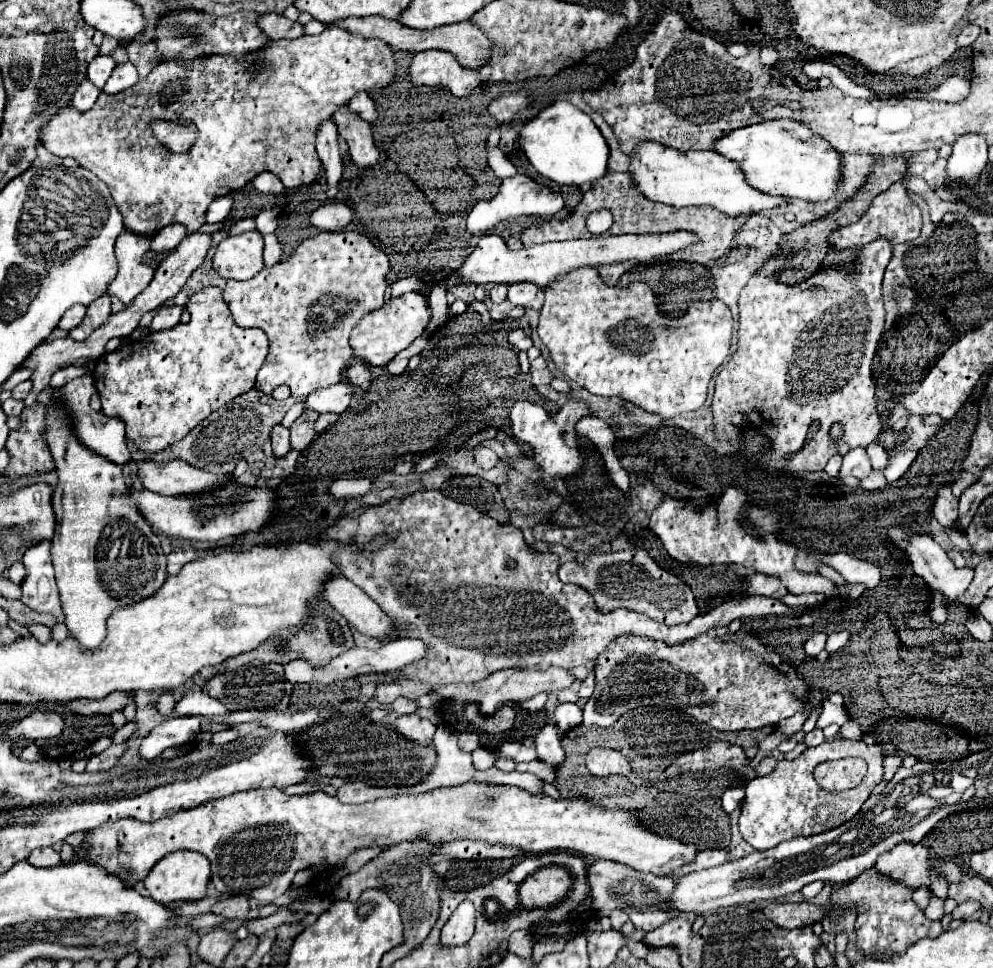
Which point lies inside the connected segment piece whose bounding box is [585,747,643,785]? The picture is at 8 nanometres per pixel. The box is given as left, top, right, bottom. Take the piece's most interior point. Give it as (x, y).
(600, 761)

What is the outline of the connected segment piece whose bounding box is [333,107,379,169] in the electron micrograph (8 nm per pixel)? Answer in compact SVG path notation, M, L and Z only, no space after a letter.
M341 107L333 115L333 119L337 121L339 135L349 143L351 161L359 169L373 167L379 161L379 151L371 135L371 125L365 121L359 121L359 117L351 117L351 113L347 113L347 107Z

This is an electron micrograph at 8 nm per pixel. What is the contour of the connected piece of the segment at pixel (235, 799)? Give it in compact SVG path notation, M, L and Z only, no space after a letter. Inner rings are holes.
M463 783L455 787L433 789L419 795L397 795L387 799L375 799L371 803L361 805L343 805L333 795L323 791L305 793L305 795L285 795L281 789L253 789L251 793L233 793L231 797L223 797L219 801L207 801L199 805L199 809L187 809L187 813L175 813L175 817L161 817L159 821L135 821L135 819L119 819L115 823L105 823L87 833L85 843L89 845L89 859L99 863L109 873L119 875L127 883L135 883L143 879L151 867L165 857L167 853L189 849L209 857L211 861L211 877L213 885L219 893L241 895L247 893L261 903L271 903L281 897L293 881L293 875L299 869L313 867L317 863L327 861L333 869L341 869L345 859L363 847L393 847L403 841L427 841L431 845L449 843L457 839L485 841L489 845L507 845L531 853L547 853L547 851L573 851L583 853L591 859L609 859L615 863L629 865L635 871L651 873L657 877L671 877L683 865L691 865L697 857L697 847L683 843L673 837L661 837L641 823L637 809L607 809L583 795L559 797L553 799L549 795L533 795L521 787L513 785L489 785L489 783Z

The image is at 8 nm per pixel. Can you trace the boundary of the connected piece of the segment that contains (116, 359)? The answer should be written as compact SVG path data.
M207 287L195 293L187 303L187 311L191 313L191 321L187 325L179 323L167 331L143 333L139 341L127 341L117 351L105 353L95 365L93 377L103 413L123 419L127 427L127 439L133 439L135 445L143 451L153 453L165 449L173 441L183 439L215 409L223 407L233 397L253 389L255 377L269 353L269 339L265 331L257 327L239 327L233 321L227 303L223 301L221 289Z

